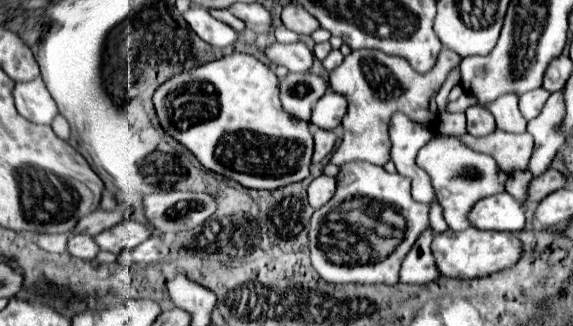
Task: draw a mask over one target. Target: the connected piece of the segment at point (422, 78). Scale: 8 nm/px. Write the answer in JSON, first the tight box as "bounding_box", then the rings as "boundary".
{"bounding_box":[328,48,460,166],"boundary":[[[448,48],[440,50],[440,56],[434,68],[426,74],[420,74],[410,68],[404,58],[388,56],[380,50],[354,50],[350,52],[344,62],[330,72],[328,84],[330,88],[344,96],[348,102],[348,112],[342,120],[342,140],[334,148],[330,162],[340,166],[354,160],[364,160],[370,164],[386,164],[390,160],[390,140],[388,140],[388,120],[394,112],[404,112],[412,116],[416,122],[432,124],[434,112],[434,96],[438,94],[442,82],[446,80],[448,72],[460,64],[460,56]]]}

